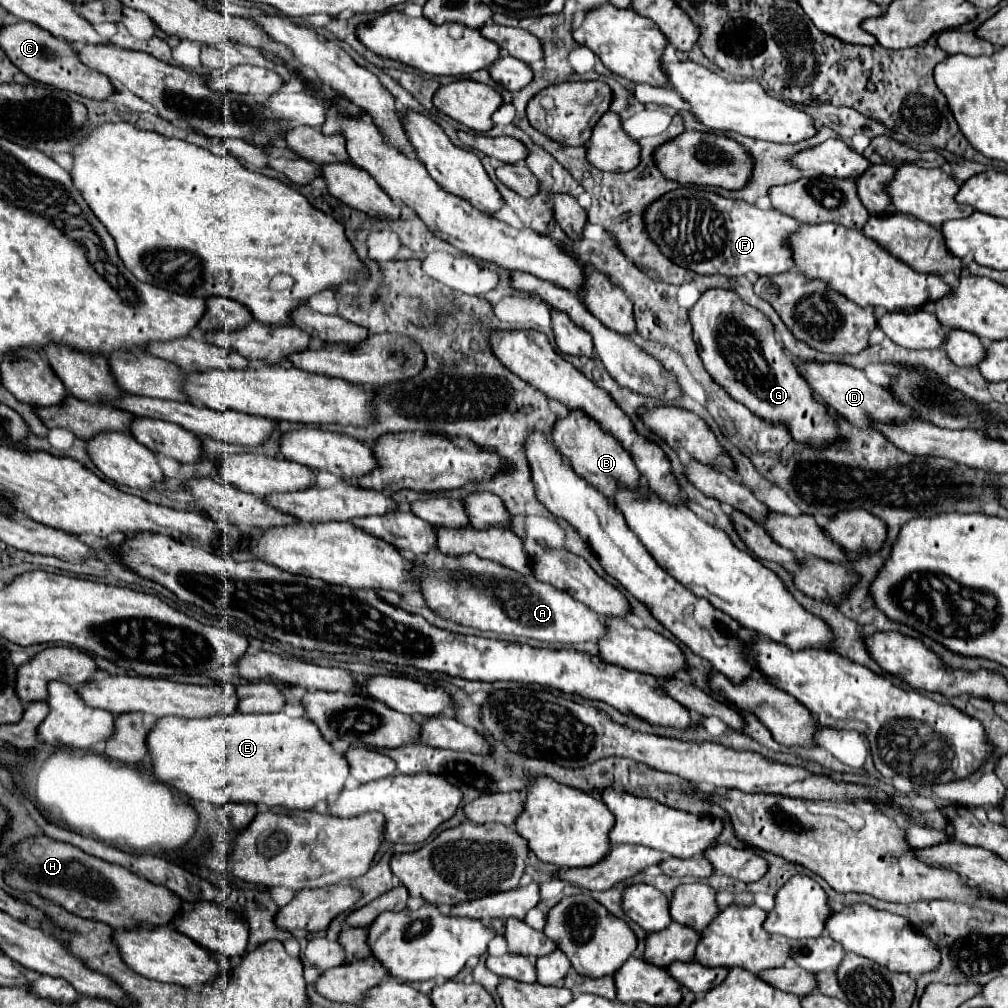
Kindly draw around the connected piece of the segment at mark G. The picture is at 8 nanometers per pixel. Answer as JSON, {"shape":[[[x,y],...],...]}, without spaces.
{"shape":[[[709,288],[689,312],[693,338],[705,370],[731,398],[745,404],[759,418],[787,424],[795,440],[811,446],[827,446],[837,440],[837,422],[823,404],[813,398],[805,378],[797,372],[781,342],[775,338],[771,320],[745,304],[733,290]]]}

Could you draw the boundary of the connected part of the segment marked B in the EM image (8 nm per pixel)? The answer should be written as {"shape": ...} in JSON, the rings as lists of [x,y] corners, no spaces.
{"shape":[[[569,410],[567,416],[555,420],[553,444],[557,446],[557,450],[563,456],[567,456],[571,460],[573,470],[581,478],[585,478],[589,484],[593,484],[601,494],[605,494],[605,498],[609,502],[613,502],[619,482],[623,482],[625,486],[631,486],[631,488],[639,486],[641,474],[639,474],[631,454],[617,442],[617,438],[613,438],[609,432],[601,430],[597,426],[597,422],[593,422],[593,418],[589,418],[587,414],[581,414],[581,410]]]}

